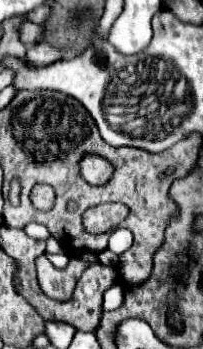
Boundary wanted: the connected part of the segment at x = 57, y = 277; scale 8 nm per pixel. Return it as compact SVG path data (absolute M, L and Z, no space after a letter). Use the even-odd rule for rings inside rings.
M84 251L81 255L73 255L69 265L63 271L59 271L51 265L51 261L45 255L39 255L35 259L35 265L37 265L37 277L39 277L41 289L45 291L47 297L53 297L59 301L69 299L79 281L79 273L83 273L83 269L91 265L91 261L99 261L97 255L91 251Z

